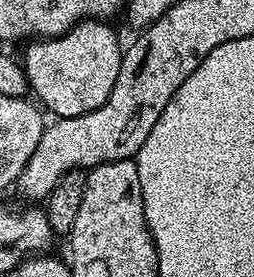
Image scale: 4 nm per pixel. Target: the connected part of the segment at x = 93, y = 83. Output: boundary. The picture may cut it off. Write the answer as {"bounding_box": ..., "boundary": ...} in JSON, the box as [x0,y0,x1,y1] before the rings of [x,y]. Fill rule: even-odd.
{"bounding_box":[20,20,124,119],"boundary":[[[83,20],[58,38],[34,40],[25,47],[25,49],[27,48],[26,55],[21,55],[20,61],[22,67],[26,70],[33,97],[47,111],[50,109],[54,113],[53,117],[55,119],[84,116],[88,112],[103,106],[108,100],[108,96],[112,96],[116,76],[120,76],[124,46],[123,43],[118,43],[118,34],[110,25],[111,23],[106,20]]]}

